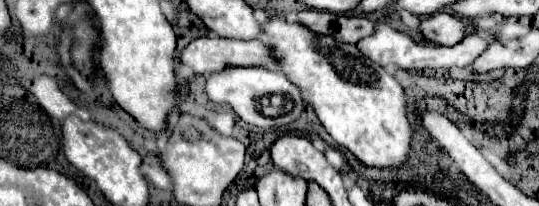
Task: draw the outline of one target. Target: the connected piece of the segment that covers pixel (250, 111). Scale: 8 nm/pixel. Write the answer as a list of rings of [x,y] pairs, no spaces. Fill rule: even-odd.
[[[227,68],[223,72],[215,72],[207,76],[207,84],[205,84],[207,96],[217,102],[217,104],[227,104],[233,112],[239,114],[241,120],[245,120],[247,124],[259,126],[259,128],[283,128],[289,122],[297,120],[301,116],[301,112],[305,110],[305,102],[301,96],[301,90],[281,72],[281,70],[267,70],[267,68]],[[267,96],[281,96],[281,108],[277,110],[275,116],[265,116],[257,102]]]

